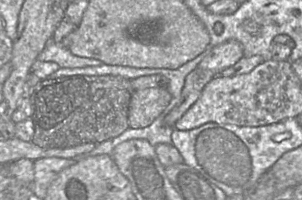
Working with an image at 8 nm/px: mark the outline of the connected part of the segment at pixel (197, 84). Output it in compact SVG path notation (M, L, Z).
M199 67L190 72L185 79L179 102L164 119L165 125L174 128L176 122L198 100L206 84L214 77L215 74L212 71Z

